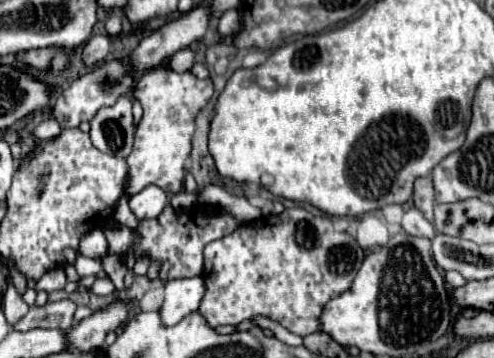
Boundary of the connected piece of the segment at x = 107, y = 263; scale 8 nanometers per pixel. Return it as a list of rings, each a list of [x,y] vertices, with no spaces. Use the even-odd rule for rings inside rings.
[[[107,256],[105,260],[103,260],[103,268],[107,268],[107,274],[109,274],[109,278],[115,282],[115,286],[117,286],[117,290],[121,290],[123,288],[123,274],[125,272],[119,272],[121,276],[117,278],[117,270],[123,270],[123,266],[121,266],[123,262],[121,262],[121,258],[119,256]]]

